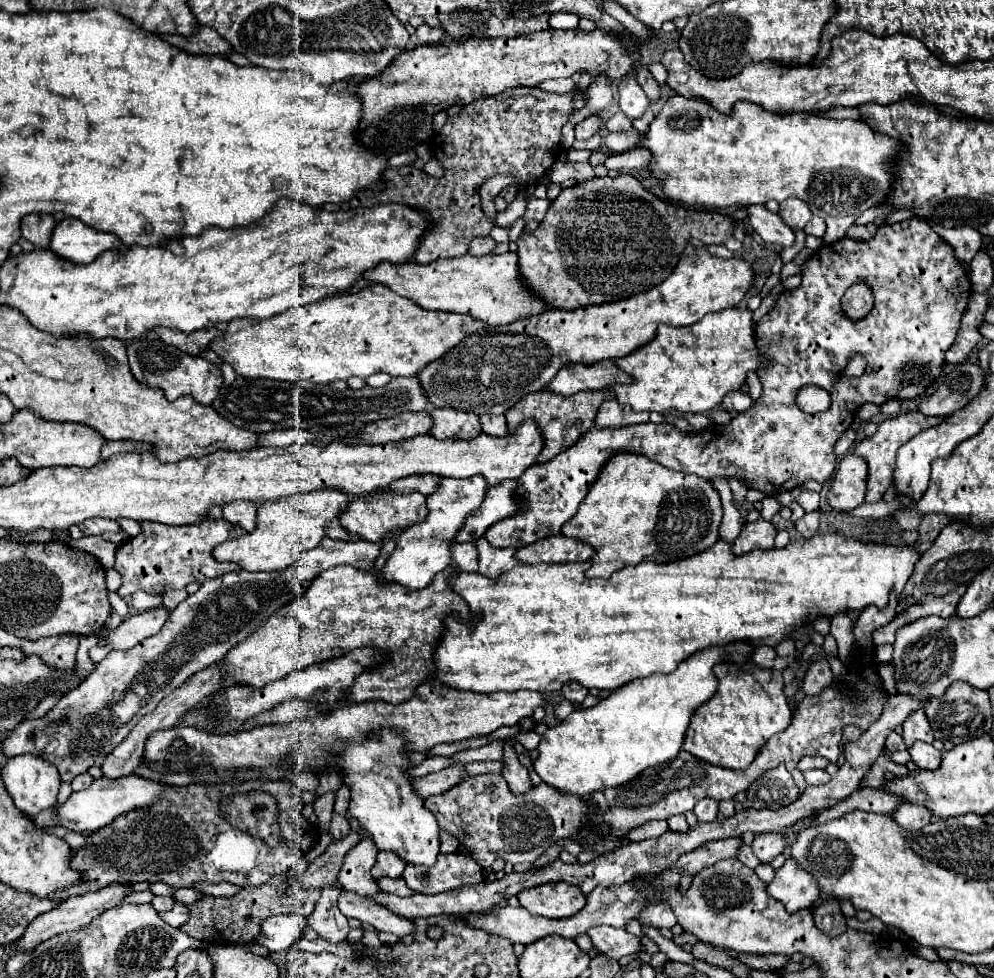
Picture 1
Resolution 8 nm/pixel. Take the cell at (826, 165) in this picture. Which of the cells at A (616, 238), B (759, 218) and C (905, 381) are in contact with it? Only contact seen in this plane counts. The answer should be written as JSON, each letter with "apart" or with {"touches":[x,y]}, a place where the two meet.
{"A":{"touches":[671,201]},"B":{"touches":[754,204]},"C":{"touches":[834,242]}}

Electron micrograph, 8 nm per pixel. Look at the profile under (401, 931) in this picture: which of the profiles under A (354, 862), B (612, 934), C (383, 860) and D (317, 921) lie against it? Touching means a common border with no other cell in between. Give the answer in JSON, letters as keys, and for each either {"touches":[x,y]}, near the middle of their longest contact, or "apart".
{"A":{"touches":[358,894]},"B":"apart","C":"apart","D":{"touches":[338,908]}}

